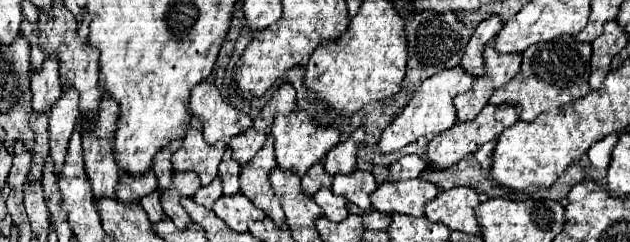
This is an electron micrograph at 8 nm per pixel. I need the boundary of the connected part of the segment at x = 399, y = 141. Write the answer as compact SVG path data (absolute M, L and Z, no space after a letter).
M461 66L455 68L447 68L437 72L435 76L427 78L421 88L417 90L417 94L409 100L409 104L405 106L405 110L383 130L381 140L379 140L379 150L383 154L387 152L395 152L411 142L415 142L417 138L425 136L425 138L433 138L445 130L449 130L455 122L457 122L457 114L455 114L455 106L453 106L453 98L457 94L467 92L473 86L473 74L465 72Z

